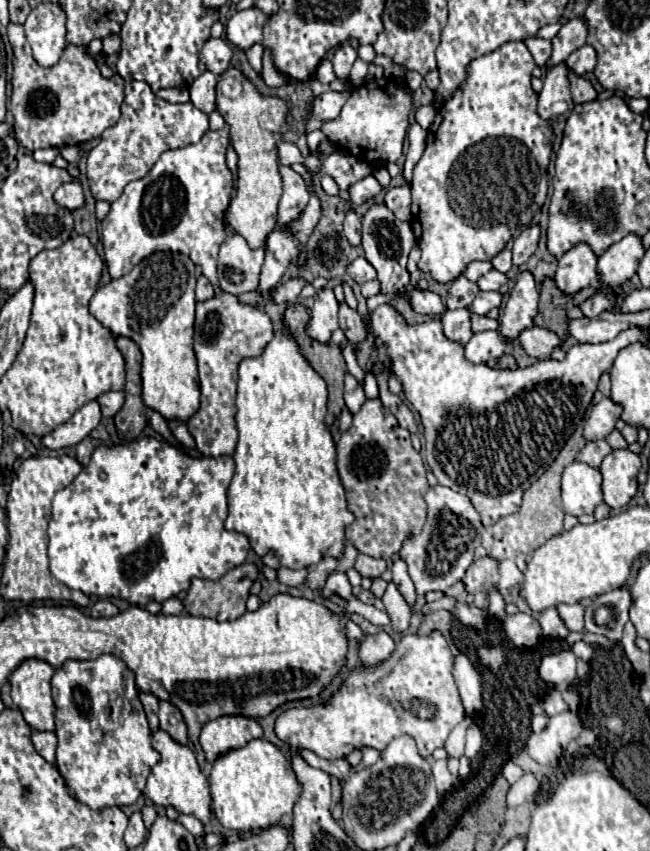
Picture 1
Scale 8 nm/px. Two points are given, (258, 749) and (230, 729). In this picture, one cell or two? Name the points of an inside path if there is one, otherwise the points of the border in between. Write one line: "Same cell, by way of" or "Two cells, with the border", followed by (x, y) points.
Two cells, with the border (209, 766), (213, 765), (220, 756), (224, 756), (224, 754), (232, 750), (243, 748), (248, 742), (263, 737)

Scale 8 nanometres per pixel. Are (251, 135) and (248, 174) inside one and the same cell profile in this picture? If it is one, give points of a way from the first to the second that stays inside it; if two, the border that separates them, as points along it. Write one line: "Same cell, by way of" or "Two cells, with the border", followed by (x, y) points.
Same cell, by way of (251, 155)

